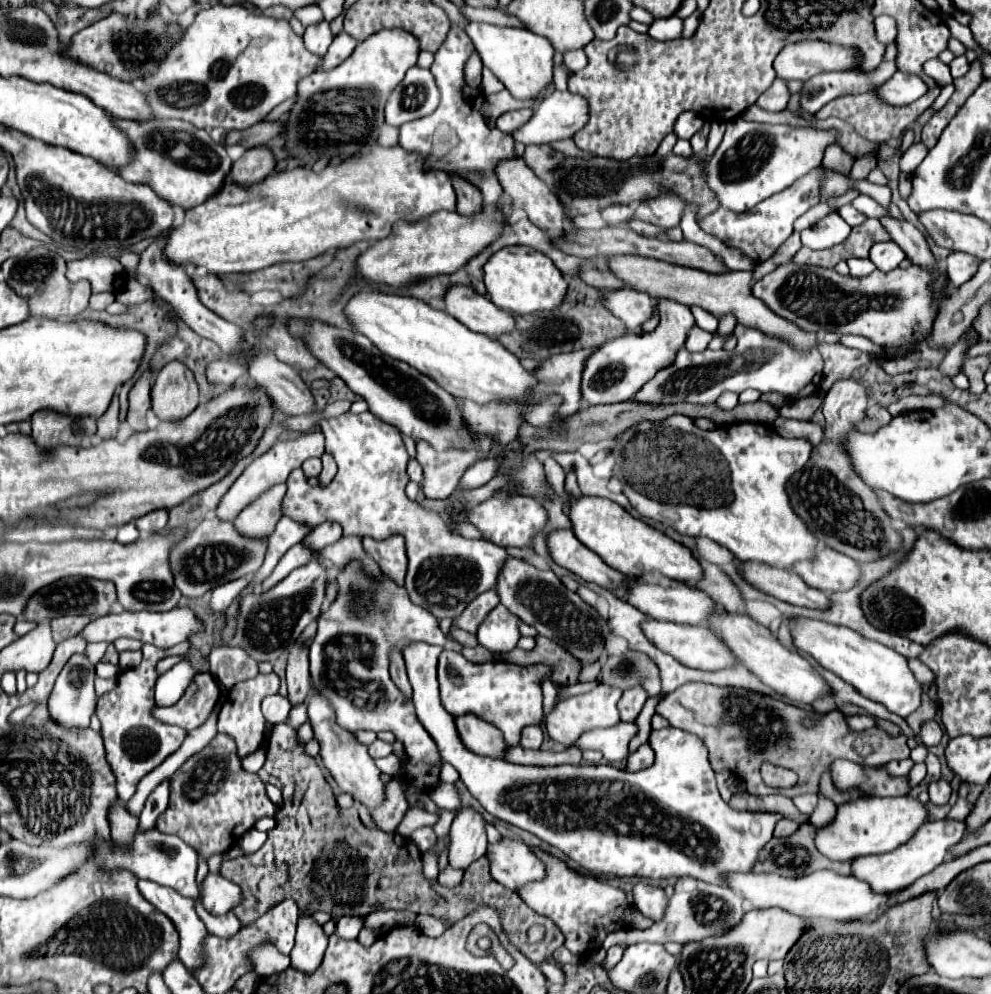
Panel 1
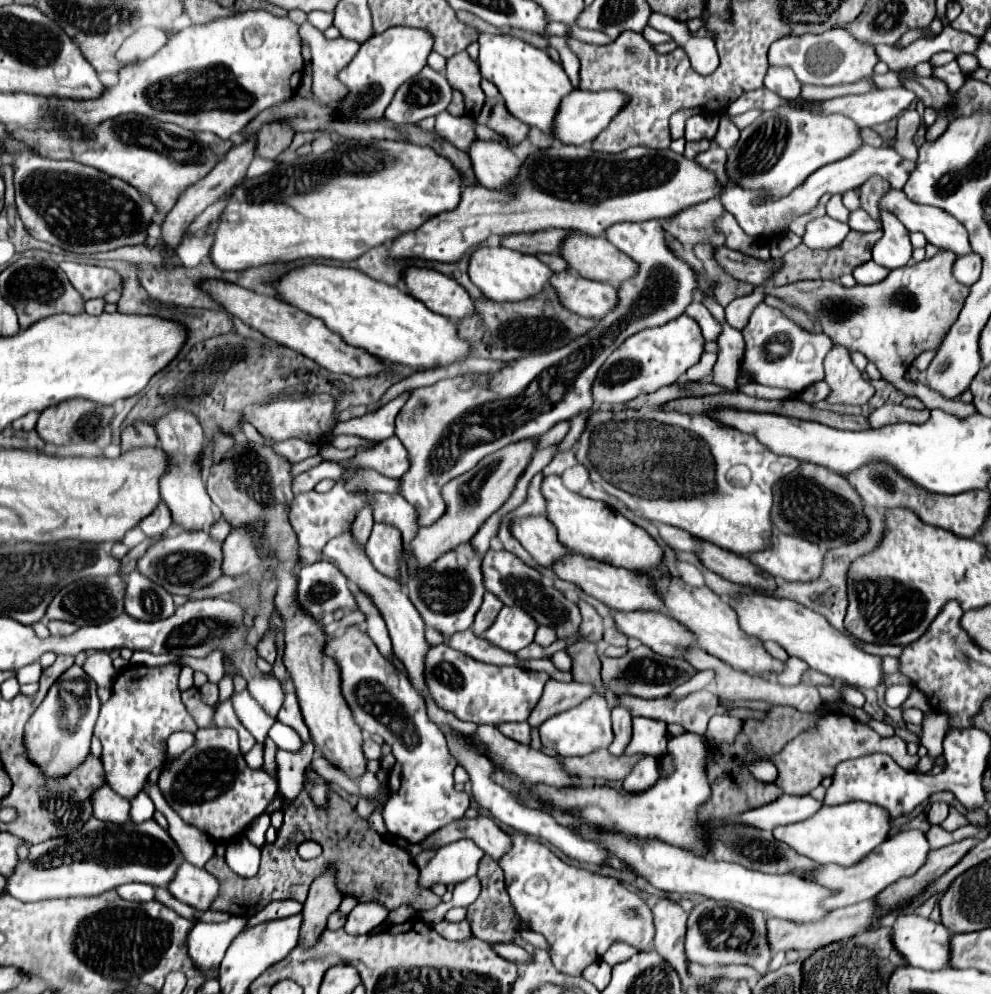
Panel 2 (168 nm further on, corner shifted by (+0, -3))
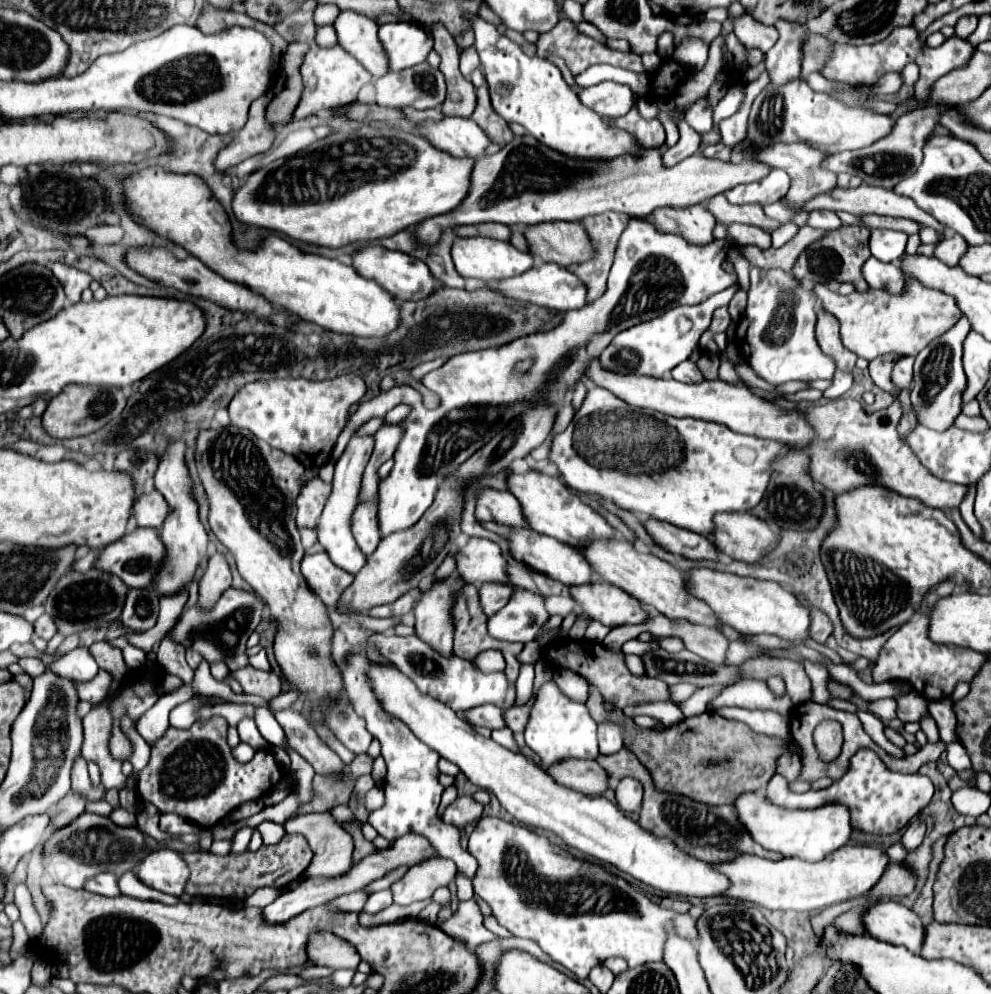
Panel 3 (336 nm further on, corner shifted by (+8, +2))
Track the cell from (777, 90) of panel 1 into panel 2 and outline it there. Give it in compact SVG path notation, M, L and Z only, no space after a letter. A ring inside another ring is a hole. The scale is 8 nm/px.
M769 68L765 76L765 86L785 100L797 100L801 94L801 84L791 68Z

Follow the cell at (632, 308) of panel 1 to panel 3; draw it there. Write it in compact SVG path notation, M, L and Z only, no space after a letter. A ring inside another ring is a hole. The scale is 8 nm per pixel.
M541 263L539 267L533 267L531 271L527 271L527 275L519 275L515 279L503 279L503 283L487 283L487 287L503 291L503 295L511 295L513 299L523 299L527 303L535 303L547 309L557 309L561 313L579 309L587 303L587 287L583 285L583 281L571 271L555 263Z

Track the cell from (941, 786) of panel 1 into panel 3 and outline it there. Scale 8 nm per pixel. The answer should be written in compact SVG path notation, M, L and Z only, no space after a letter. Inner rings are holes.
M917 819L915 823L911 823L911 825L907 827L907 831L905 831L905 835L903 835L901 841L903 841L903 845L905 845L909 851L915 851L915 849L921 845L925 833L927 833L927 823L921 821L921 819Z

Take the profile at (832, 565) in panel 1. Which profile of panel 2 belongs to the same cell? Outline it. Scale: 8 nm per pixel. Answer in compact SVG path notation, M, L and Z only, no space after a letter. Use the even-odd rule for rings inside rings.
M775 534L771 536L771 548L767 548L767 552L751 552L747 558L775 580L807 582L819 578L823 550L809 540Z

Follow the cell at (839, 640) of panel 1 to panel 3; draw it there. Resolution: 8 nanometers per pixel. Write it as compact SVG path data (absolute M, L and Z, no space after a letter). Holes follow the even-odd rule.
M691 569L687 573L689 581L689 591L709 603L709 607L715 609L715 613L733 627L739 633L745 635L759 635L759 633L769 633L777 635L793 645L805 645L811 635L811 615L807 607L803 607L797 597L781 587L775 581L759 581L751 577L737 577L731 573L721 573L721 571L711 571L711 569Z

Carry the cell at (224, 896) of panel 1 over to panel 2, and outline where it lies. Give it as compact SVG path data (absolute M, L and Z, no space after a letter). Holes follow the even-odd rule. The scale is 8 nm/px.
M183 860L183 864L179 864L179 872L175 872L175 880L167 886L167 890L177 900L205 912L219 892L219 882L205 868L197 868Z

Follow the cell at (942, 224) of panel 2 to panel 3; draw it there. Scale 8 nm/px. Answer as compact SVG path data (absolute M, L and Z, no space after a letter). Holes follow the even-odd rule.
M859 185L857 189L839 189L837 187L837 191L831 191L827 195L819 195L815 199L811 199L803 209L807 209L807 211L831 209L831 211L847 211L847 213L853 213L853 215L877 213L877 215L889 215L889 217L903 217L903 219L911 219L911 221L919 223L921 227L931 227L939 235L945 233L945 225L939 223L937 219L933 219L927 211L919 209L917 203L911 203L909 197L897 195L897 193L893 193L893 189L883 189L883 187L873 187L873 185Z

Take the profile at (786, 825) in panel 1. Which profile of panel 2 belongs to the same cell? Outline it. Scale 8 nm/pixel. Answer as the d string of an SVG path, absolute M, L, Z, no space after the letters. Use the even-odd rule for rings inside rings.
M847 802L839 806L825 806L815 816L779 826L773 830L775 840L785 842L795 852L815 860L817 864L839 864L839 866L851 866L863 860L871 850L875 850L883 840L887 840L891 828L891 820L883 808L867 802Z

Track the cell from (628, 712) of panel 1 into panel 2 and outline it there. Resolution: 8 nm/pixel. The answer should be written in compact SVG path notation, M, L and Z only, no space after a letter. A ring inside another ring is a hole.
M615 706L611 712L611 722L613 722L615 738L609 746L609 752L613 756L623 756L627 744L631 742L631 714L625 708Z

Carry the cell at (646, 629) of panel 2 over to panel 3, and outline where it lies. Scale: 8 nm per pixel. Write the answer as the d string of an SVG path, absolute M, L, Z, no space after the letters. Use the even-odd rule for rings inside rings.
M595 583L595 587L571 587L571 595L583 613L607 627L639 625L649 619L641 601L609 583Z

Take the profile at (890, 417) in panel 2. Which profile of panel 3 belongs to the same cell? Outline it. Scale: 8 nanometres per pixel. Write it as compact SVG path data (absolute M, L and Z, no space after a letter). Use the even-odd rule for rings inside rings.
M849 397L809 407L803 413L807 419L811 419L811 425L817 431L815 443L811 443L807 449L811 455L809 471L813 479L823 487L835 493L843 493L865 485L879 485L903 497L915 497L923 505L941 511L959 507L963 503L969 491L965 485L955 485L931 477L931 473L921 467L919 459L915 459L913 451L905 443L899 443L897 425L903 413L899 399L895 399L887 409L875 413L867 413L859 401Z

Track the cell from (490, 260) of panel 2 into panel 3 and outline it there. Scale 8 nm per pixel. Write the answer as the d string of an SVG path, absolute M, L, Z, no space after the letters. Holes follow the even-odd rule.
M457 237L451 249L455 269L465 279L481 279L481 281L501 281L515 275L521 275L533 267L533 257L515 249L511 243L495 241L487 237Z

